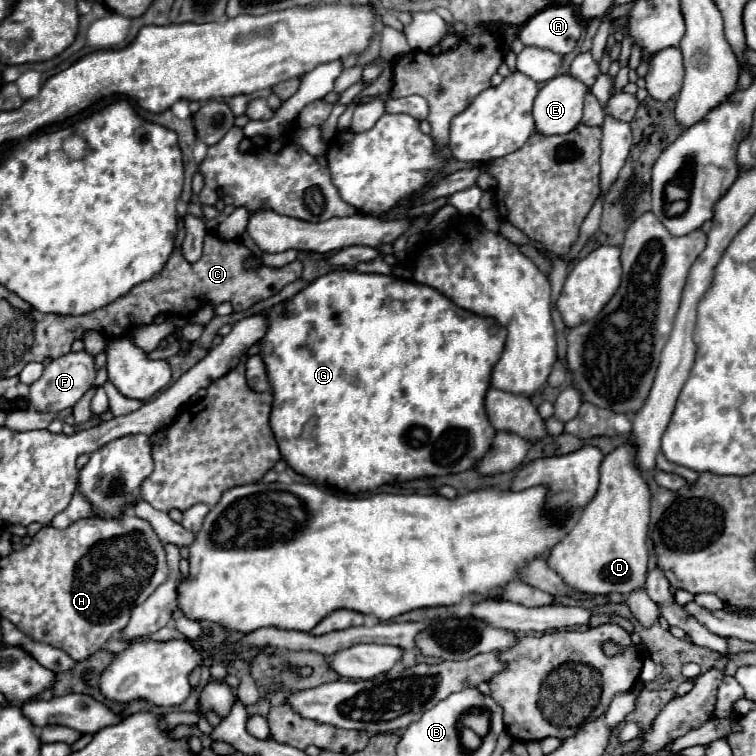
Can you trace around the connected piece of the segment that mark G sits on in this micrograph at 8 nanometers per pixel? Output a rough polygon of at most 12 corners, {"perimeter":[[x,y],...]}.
{"perimeter":[[337,269],[259,342],[283,460],[473,468],[505,328]]}

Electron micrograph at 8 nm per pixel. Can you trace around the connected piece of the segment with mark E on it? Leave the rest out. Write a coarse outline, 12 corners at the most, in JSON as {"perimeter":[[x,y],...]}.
{"perimeter":[[571,74],[535,98],[537,132],[571,132],[589,88]]}

